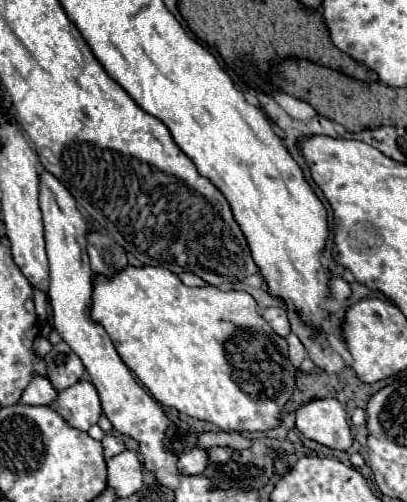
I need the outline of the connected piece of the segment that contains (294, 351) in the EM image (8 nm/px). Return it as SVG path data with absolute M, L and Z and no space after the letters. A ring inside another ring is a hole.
M289 333L289 335L287 335L287 343L289 343L289 361L293 363L295 371L299 371L301 361L305 359L305 347L301 345L301 341L297 339L295 333Z

